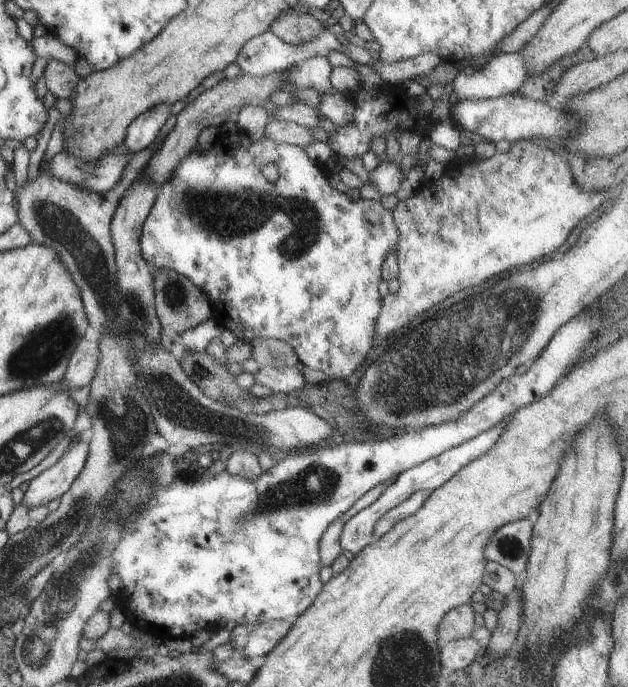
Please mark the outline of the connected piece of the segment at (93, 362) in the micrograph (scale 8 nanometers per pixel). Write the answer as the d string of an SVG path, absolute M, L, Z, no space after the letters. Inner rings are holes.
M82 338L77 343L75 350L72 350L66 363L63 381L71 388L79 388L90 384L99 359L98 342Z

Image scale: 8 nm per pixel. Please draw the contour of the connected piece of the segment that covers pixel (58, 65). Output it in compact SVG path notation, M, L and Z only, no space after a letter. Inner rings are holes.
M56 59L47 60L42 70L42 77L47 91L52 92L56 98L66 99L72 96L73 89L80 79L73 66L69 67Z

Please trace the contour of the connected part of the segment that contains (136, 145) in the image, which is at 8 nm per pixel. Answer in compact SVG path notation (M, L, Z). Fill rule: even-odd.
M159 103L138 114L128 124L124 134L123 141L127 150L133 154L152 144L165 119L173 110L174 107L167 103Z

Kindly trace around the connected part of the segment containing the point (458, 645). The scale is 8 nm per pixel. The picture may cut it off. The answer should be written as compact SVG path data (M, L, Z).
M471 636L441 645L440 664L450 671L463 669L474 660L481 648L481 641Z

